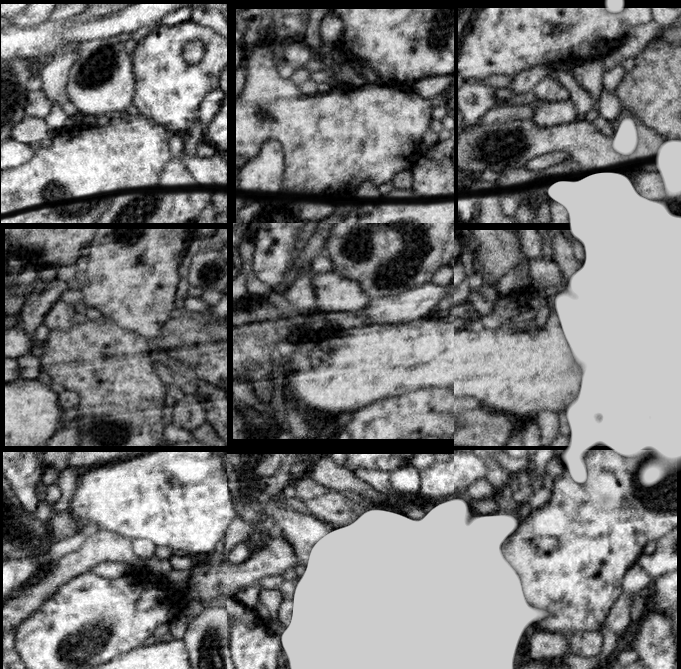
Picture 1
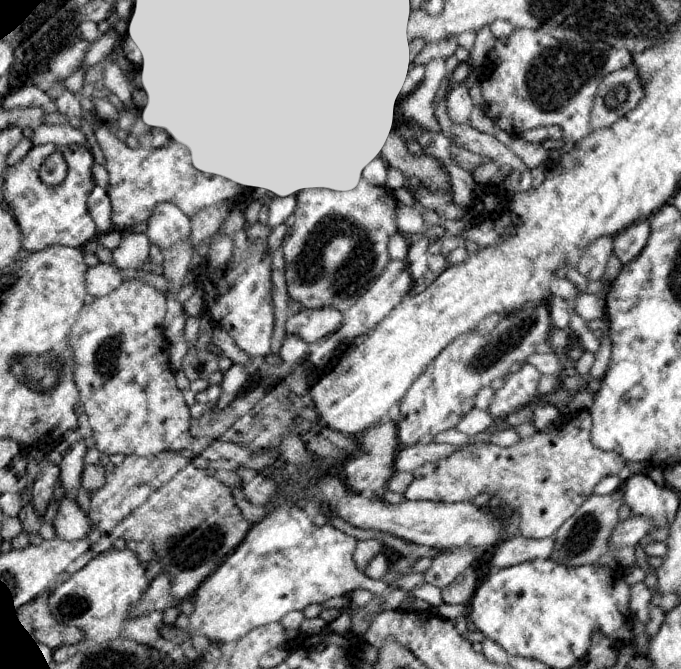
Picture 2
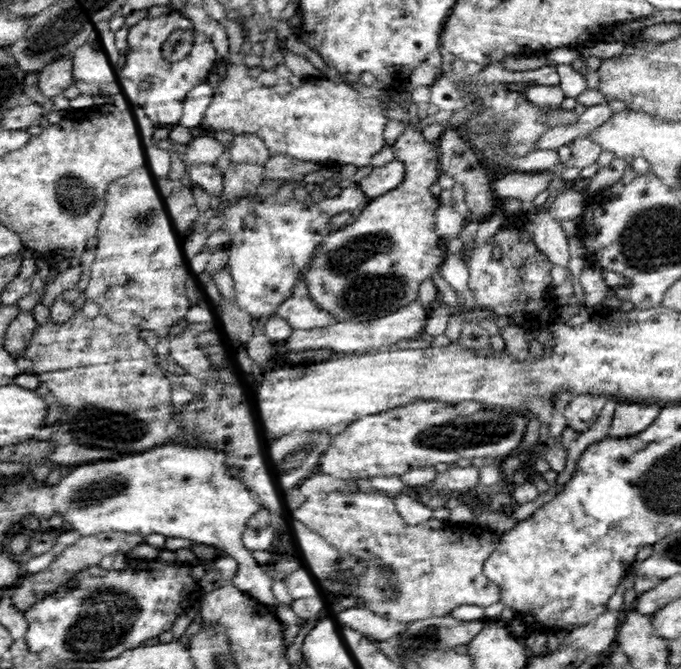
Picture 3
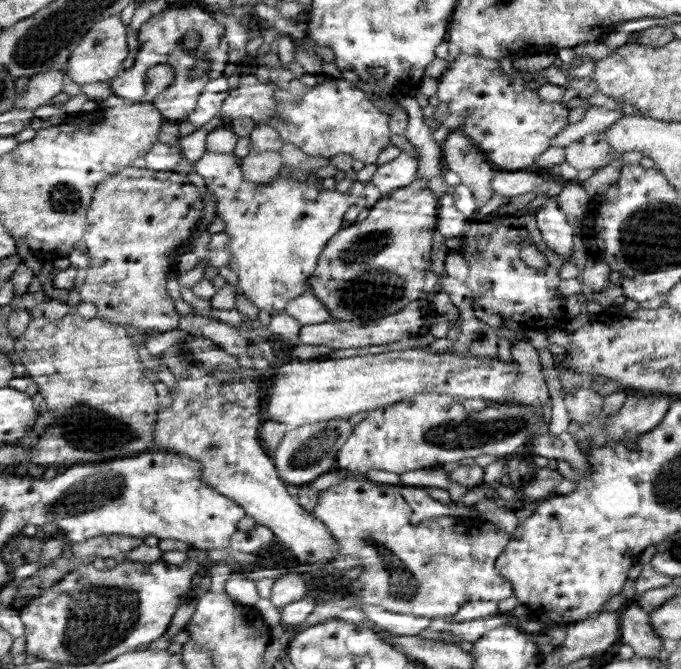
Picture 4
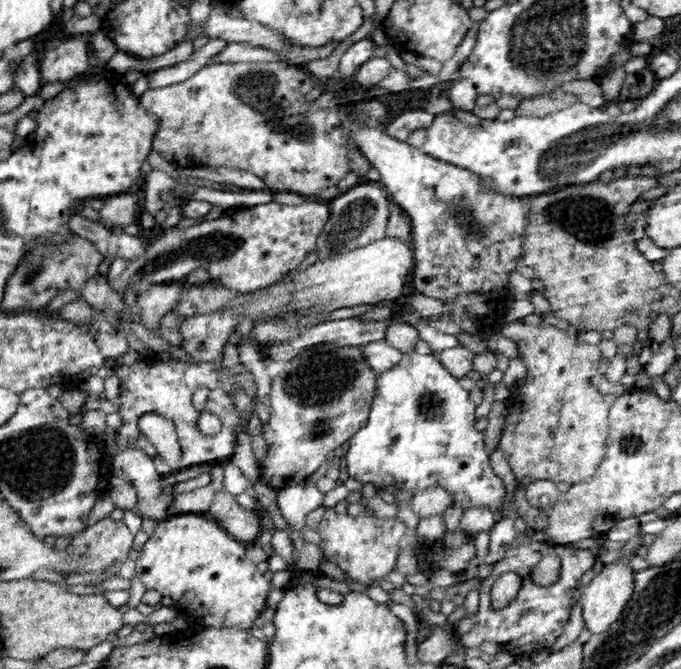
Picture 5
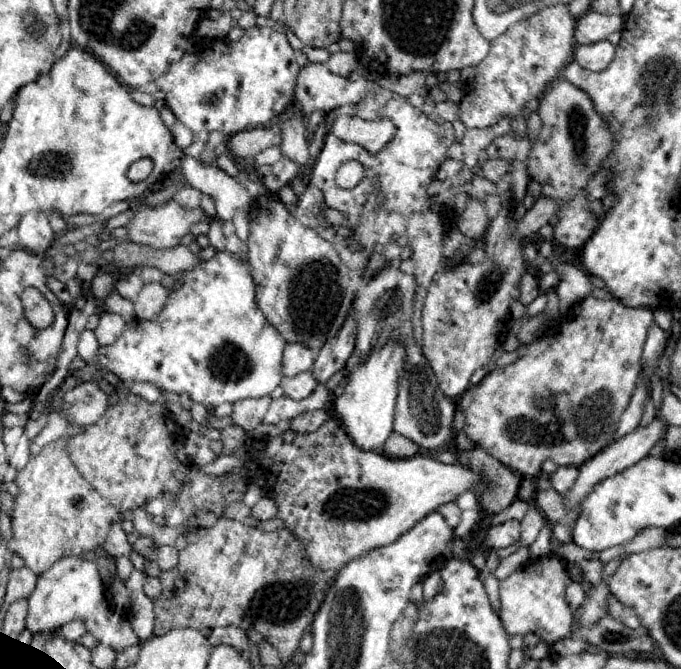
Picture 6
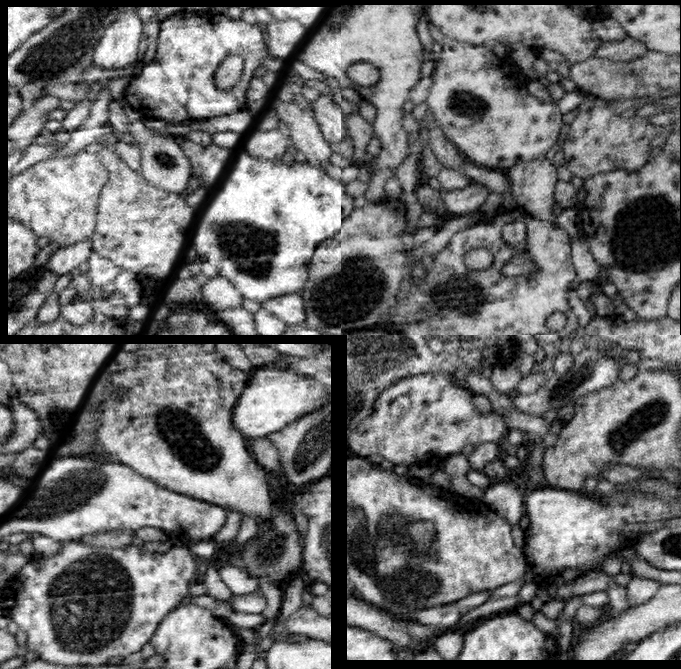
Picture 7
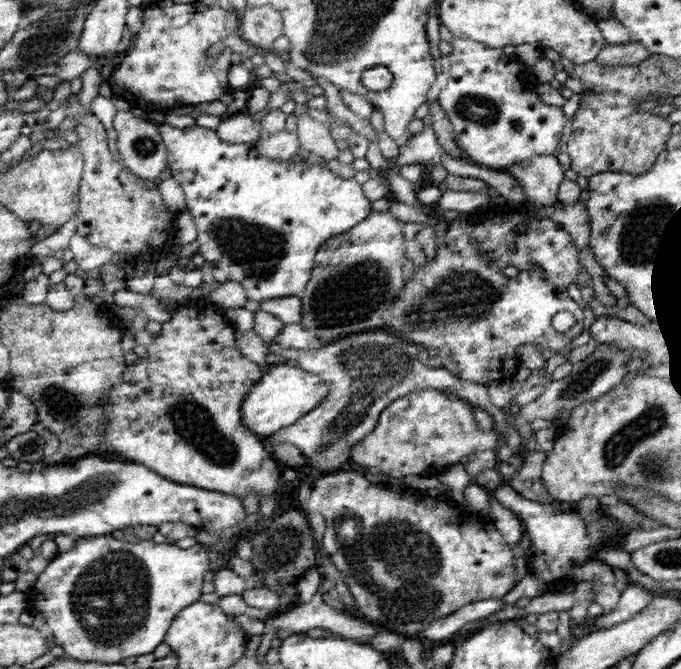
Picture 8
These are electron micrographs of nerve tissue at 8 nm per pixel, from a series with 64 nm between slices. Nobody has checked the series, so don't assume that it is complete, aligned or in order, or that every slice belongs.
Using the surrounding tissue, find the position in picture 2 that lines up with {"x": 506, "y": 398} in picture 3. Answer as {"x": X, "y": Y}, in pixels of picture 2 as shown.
{"x": 517, "y": 292}

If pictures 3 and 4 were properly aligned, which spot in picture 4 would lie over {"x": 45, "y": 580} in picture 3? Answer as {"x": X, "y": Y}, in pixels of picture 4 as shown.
{"x": 40, "y": 582}

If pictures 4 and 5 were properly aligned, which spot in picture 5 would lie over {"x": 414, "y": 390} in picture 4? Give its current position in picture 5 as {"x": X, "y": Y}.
{"x": 262, "y": 287}

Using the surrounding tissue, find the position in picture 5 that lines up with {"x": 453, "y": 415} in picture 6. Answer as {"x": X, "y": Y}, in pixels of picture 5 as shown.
{"x": 337, "y": 197}

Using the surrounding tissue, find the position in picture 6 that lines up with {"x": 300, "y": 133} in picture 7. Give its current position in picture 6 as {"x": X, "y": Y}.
{"x": 154, "y": 261}

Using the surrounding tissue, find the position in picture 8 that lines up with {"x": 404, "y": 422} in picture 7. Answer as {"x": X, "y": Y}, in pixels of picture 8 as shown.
{"x": 403, "y": 435}

